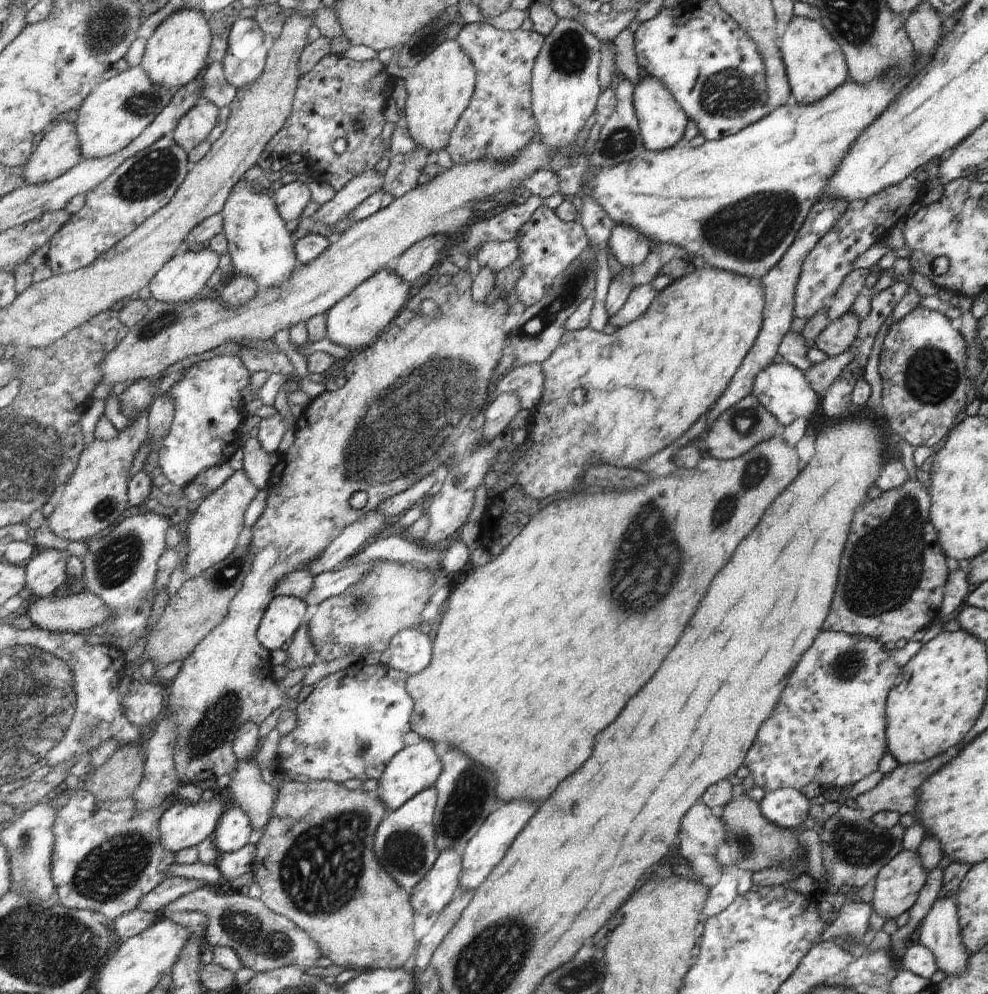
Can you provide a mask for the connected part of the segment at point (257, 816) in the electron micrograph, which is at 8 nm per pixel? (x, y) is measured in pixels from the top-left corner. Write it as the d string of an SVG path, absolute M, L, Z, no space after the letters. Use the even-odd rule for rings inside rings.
M254 756L251 759L239 759L236 771L233 775L229 776L231 780L227 785L227 788L233 793L234 802L249 815L255 829L259 828L263 830L272 817L278 790L263 780L261 770L259 769Z

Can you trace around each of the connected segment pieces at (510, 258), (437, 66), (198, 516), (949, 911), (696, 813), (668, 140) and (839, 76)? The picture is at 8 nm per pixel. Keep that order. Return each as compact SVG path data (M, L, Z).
M487 241L483 243L477 254L477 261L481 267L489 267L495 274L504 271L512 265L519 256L518 242L510 241Z
M445 39L412 72L403 74L407 92L406 124L412 139L420 147L426 148L433 159L439 148L447 150L457 122L469 108L476 92L476 66L457 39Z
M242 468L235 471L235 474L221 488L212 492L198 506L190 519L186 532L188 552L184 558L185 577L199 576L211 566L224 561L237 548L239 536L246 526L245 513L251 502L257 498L259 491L260 488L251 482L247 471Z
M955 898L933 901L914 940L934 956L937 971L951 976L965 972L969 954L959 936Z
M697 803L685 815L682 829L678 836L680 842L680 856L686 861L699 854L713 854L722 841L727 842L728 828L725 822L715 817L710 807Z
M648 74L648 77L640 77L639 84L634 86L634 106L646 149L653 151L668 150L675 147L675 144L683 138L690 119L675 96L657 77L650 74Z
M792 16L792 18L786 23L784 32L777 36L776 46L781 54L783 69L790 94L798 104L810 104L811 102L824 98L849 78L843 54L841 53L839 46L820 26L818 20L814 21L809 20L809 18Z

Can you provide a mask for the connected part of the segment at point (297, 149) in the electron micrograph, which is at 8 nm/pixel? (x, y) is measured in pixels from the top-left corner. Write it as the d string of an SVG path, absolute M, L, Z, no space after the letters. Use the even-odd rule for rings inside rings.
M353 53L327 55L311 72L305 73L300 78L299 88L296 90L294 98L292 116L285 123L285 128L272 138L265 151L272 157L280 156L282 158L299 153L304 160L316 162L321 170L321 176L330 176L325 180L336 192L339 192L353 178L373 170L381 162L381 158L389 156L389 153L383 148L381 134L387 124L385 108L391 99L390 94L394 81L399 74L401 73L396 68L395 55L387 64L377 58L358 59ZM339 138L345 138L347 141L347 149L341 154L337 154L333 150L333 144Z

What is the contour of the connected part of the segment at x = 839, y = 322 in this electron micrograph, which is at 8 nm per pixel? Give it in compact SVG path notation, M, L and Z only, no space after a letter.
M847 311L839 318L829 321L828 325L814 338L812 346L828 357L844 353L855 338L858 322L858 317Z

